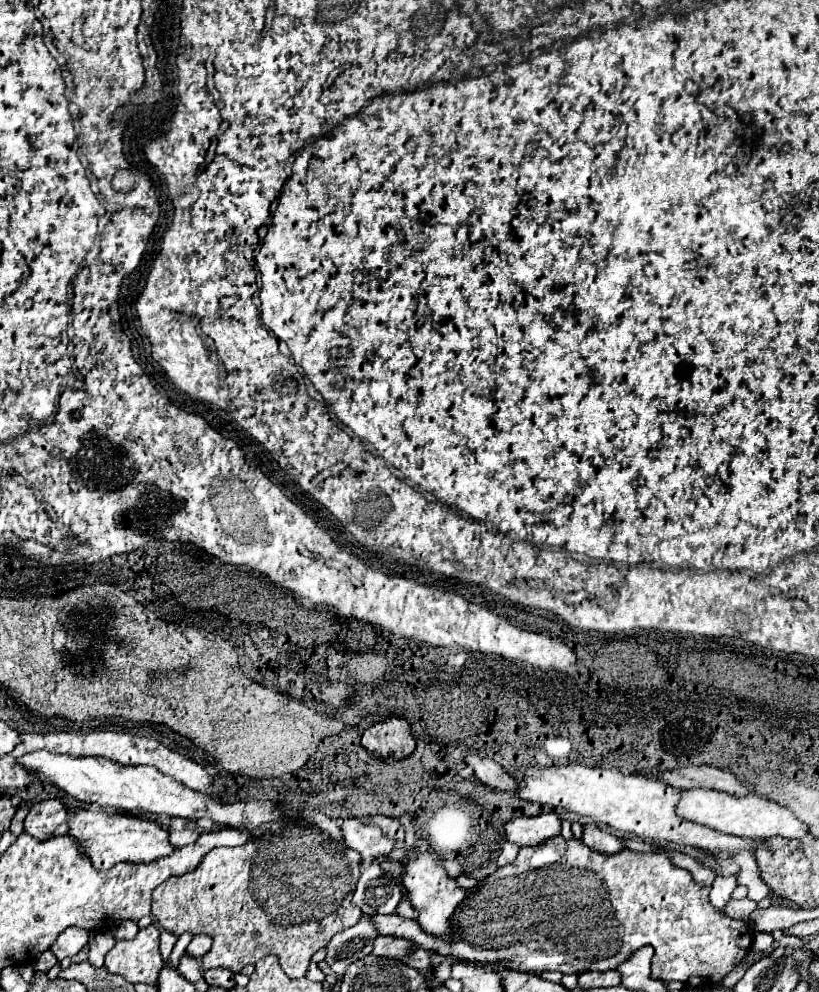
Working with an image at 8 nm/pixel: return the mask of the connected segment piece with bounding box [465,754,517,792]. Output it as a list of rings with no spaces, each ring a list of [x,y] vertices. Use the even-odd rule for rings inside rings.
[[[467,754],[465,762],[473,768],[473,774],[481,782],[485,782],[497,790],[505,790],[505,792],[511,792],[517,788],[517,782],[495,760],[491,760],[483,754]]]

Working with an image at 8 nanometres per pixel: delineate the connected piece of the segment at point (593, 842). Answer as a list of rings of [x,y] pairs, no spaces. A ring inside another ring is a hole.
[[[585,824],[583,826],[581,840],[591,850],[599,850],[599,852],[605,852],[605,854],[615,854],[615,852],[623,850],[621,838],[617,838],[615,834],[609,834],[607,830],[603,830],[595,824]]]

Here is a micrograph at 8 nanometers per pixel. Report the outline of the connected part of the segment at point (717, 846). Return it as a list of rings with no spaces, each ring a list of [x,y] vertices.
[[[581,764],[567,766],[551,766],[551,768],[535,768],[529,766],[525,770],[525,784],[515,792],[517,798],[537,804],[549,804],[553,808],[561,806],[575,814],[587,816],[597,824],[609,826],[617,832],[635,834],[639,838],[649,838],[661,844],[681,844],[693,846],[701,850],[729,850],[735,854],[739,848],[755,848],[755,840],[737,838],[721,834],[713,828],[683,820],[675,816],[675,806],[681,794],[677,788],[665,786],[657,778],[629,774],[623,770],[607,770],[607,768],[587,768]]]

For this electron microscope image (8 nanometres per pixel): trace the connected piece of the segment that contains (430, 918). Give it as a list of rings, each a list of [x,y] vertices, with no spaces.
[[[417,850],[415,858],[409,858],[403,862],[403,886],[409,892],[409,900],[413,908],[417,910],[417,920],[421,928],[427,934],[433,936],[447,936],[451,934],[451,916],[457,908],[457,904],[465,898],[465,890],[457,886],[457,882],[445,872],[441,866],[441,858],[437,854],[427,852],[427,850]]]

